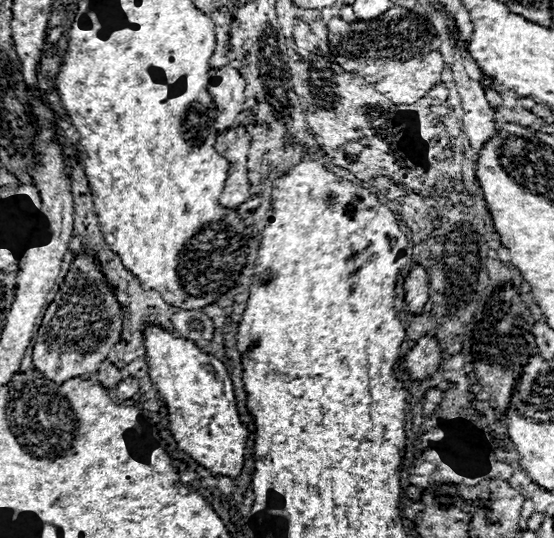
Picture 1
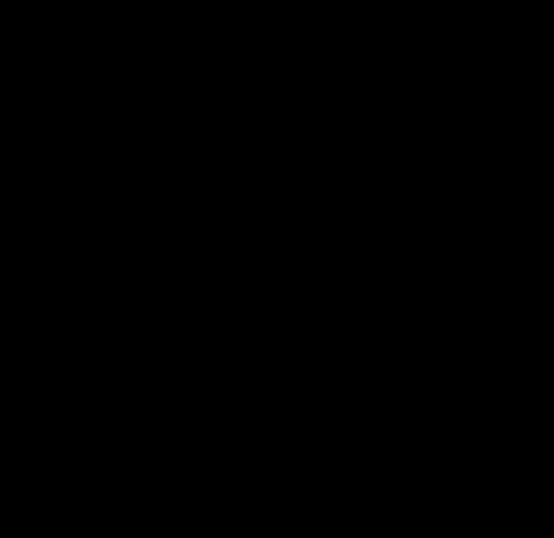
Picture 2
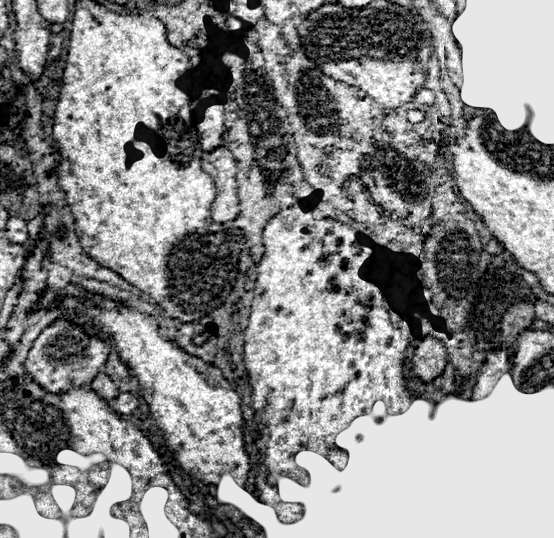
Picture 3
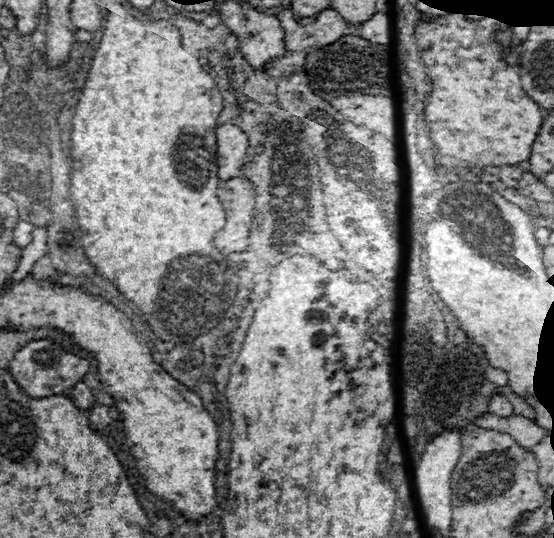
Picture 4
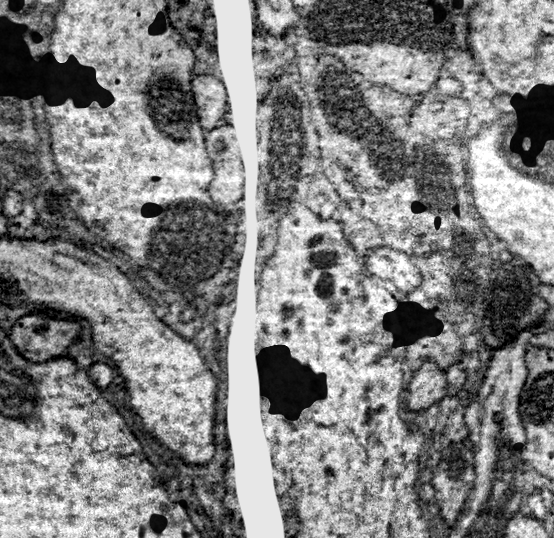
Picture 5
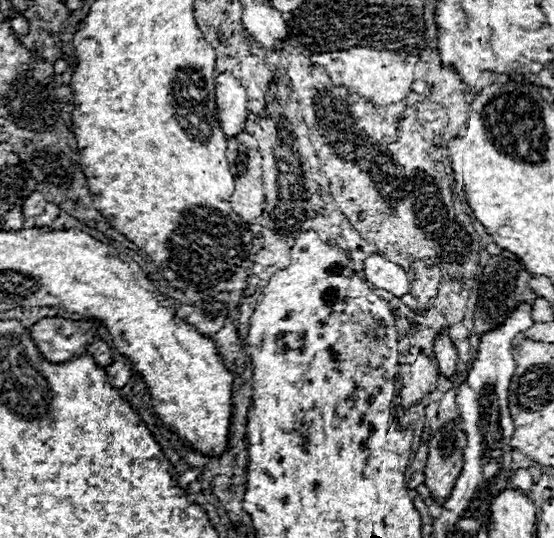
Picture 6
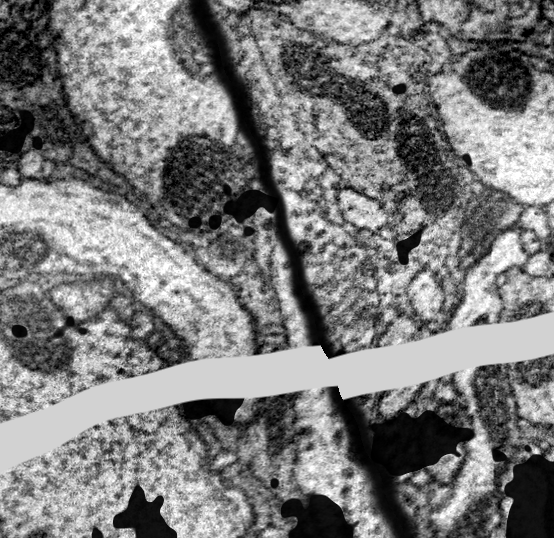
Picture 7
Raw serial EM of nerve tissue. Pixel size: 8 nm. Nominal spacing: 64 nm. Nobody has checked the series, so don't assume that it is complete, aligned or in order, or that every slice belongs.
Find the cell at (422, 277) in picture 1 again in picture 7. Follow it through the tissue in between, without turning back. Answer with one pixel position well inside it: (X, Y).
(365, 213)

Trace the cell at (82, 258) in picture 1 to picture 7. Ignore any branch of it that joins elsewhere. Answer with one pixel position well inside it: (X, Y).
(81, 303)

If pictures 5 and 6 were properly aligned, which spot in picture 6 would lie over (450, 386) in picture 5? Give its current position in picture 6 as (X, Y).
(443, 374)

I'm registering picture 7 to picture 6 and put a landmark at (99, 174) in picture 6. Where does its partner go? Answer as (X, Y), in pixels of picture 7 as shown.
(94, 122)

